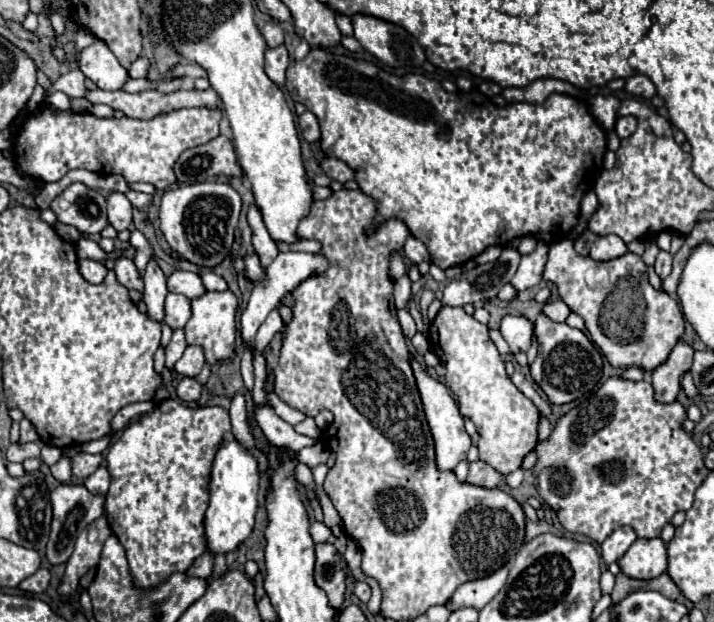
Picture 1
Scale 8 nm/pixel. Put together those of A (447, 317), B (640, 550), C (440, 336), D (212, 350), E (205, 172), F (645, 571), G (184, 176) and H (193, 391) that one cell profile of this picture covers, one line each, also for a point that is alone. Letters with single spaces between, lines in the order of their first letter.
A C
B F
D
E G
H

